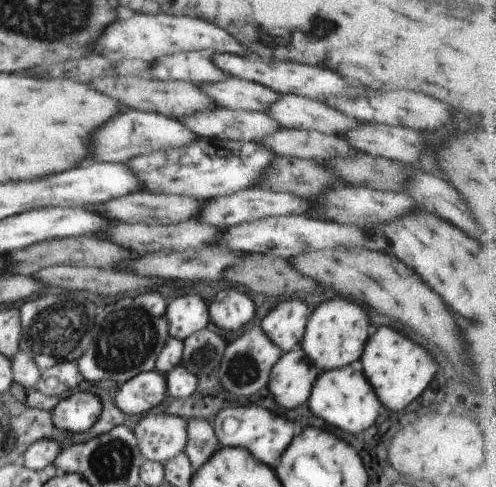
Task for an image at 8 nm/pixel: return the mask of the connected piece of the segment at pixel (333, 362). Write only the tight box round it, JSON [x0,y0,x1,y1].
[300,296,373,372]

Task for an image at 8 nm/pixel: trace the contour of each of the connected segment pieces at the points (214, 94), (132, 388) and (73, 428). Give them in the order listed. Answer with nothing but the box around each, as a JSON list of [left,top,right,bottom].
[[199,77,281,113],[114,368,167,414],[51,392,102,434]]

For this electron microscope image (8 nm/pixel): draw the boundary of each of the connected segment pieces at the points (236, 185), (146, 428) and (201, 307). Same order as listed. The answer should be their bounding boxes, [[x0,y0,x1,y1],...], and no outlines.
[[124,140,277,198],[133,412,187,464],[167,294,211,341]]

